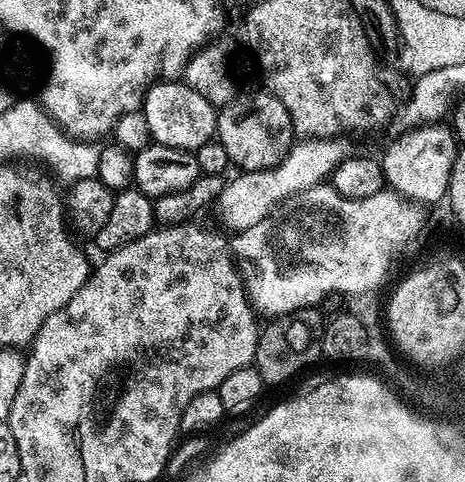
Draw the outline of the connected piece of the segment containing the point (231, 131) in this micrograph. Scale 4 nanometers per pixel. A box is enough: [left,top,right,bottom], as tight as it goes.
[216,94,295,171]

